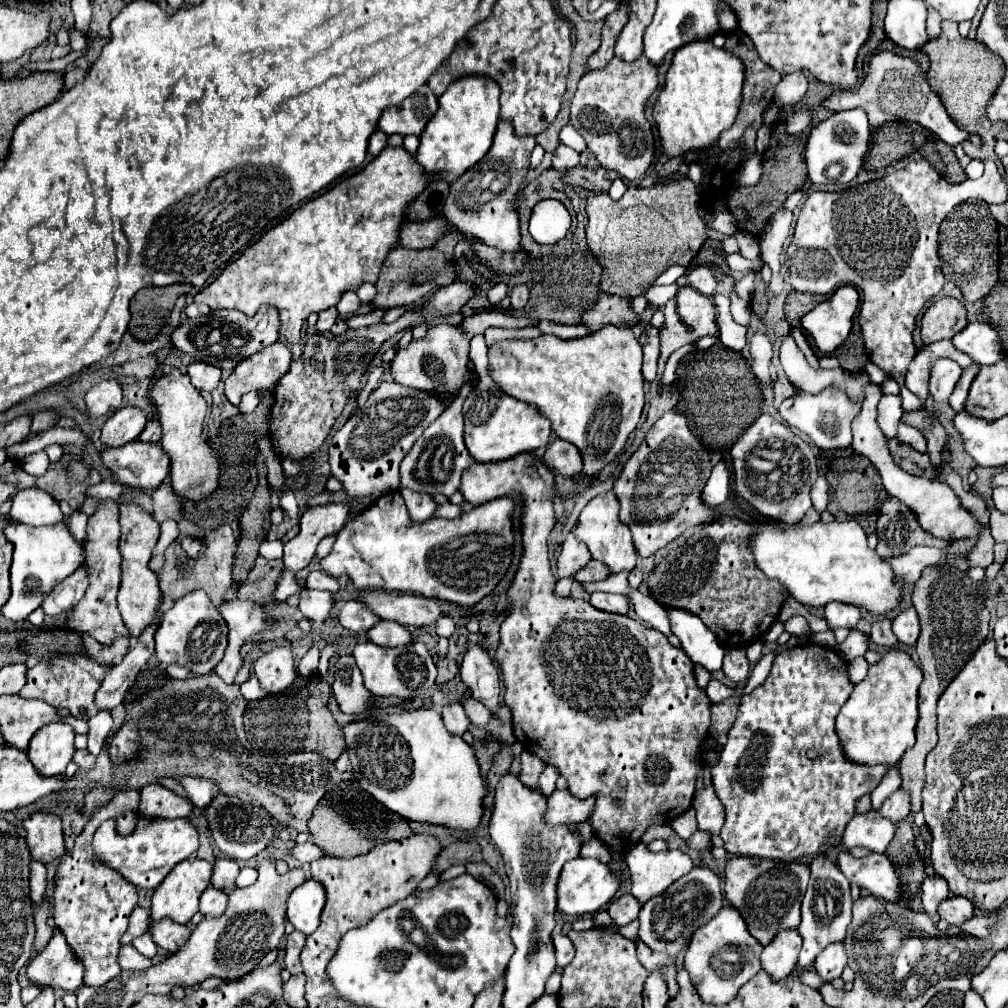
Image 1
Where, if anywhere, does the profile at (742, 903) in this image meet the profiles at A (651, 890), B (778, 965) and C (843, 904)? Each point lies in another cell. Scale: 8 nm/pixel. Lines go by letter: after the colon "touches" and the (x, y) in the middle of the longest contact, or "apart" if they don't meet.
A: apart
B: touches (778, 934)
C: touches (803, 895)

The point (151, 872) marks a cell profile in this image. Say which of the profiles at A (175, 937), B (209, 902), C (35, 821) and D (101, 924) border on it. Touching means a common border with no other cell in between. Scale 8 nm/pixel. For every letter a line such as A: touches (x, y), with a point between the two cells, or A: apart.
A: apart
B: apart
C: apart
D: touches (120, 835)

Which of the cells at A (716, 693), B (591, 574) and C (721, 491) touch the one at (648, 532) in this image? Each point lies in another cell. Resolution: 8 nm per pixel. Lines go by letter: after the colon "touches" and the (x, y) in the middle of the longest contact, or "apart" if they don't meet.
A: apart
B: apart
C: touches (703, 489)

